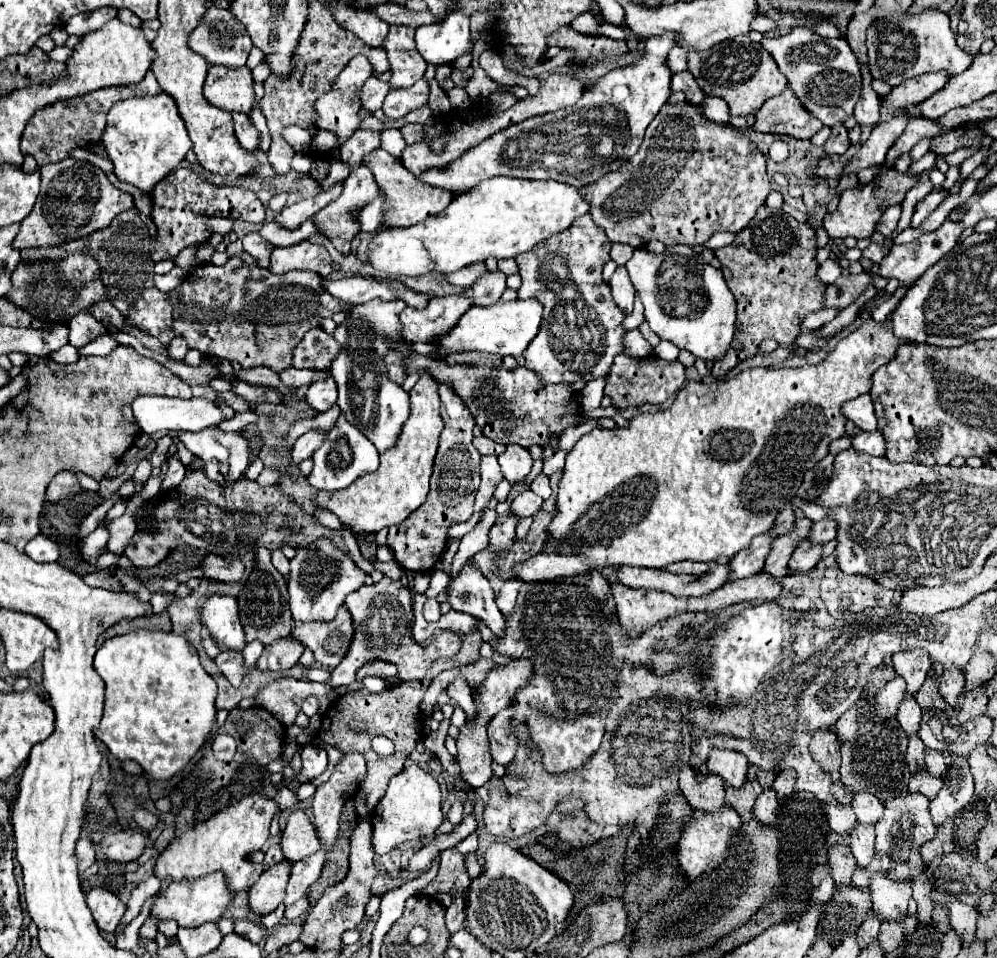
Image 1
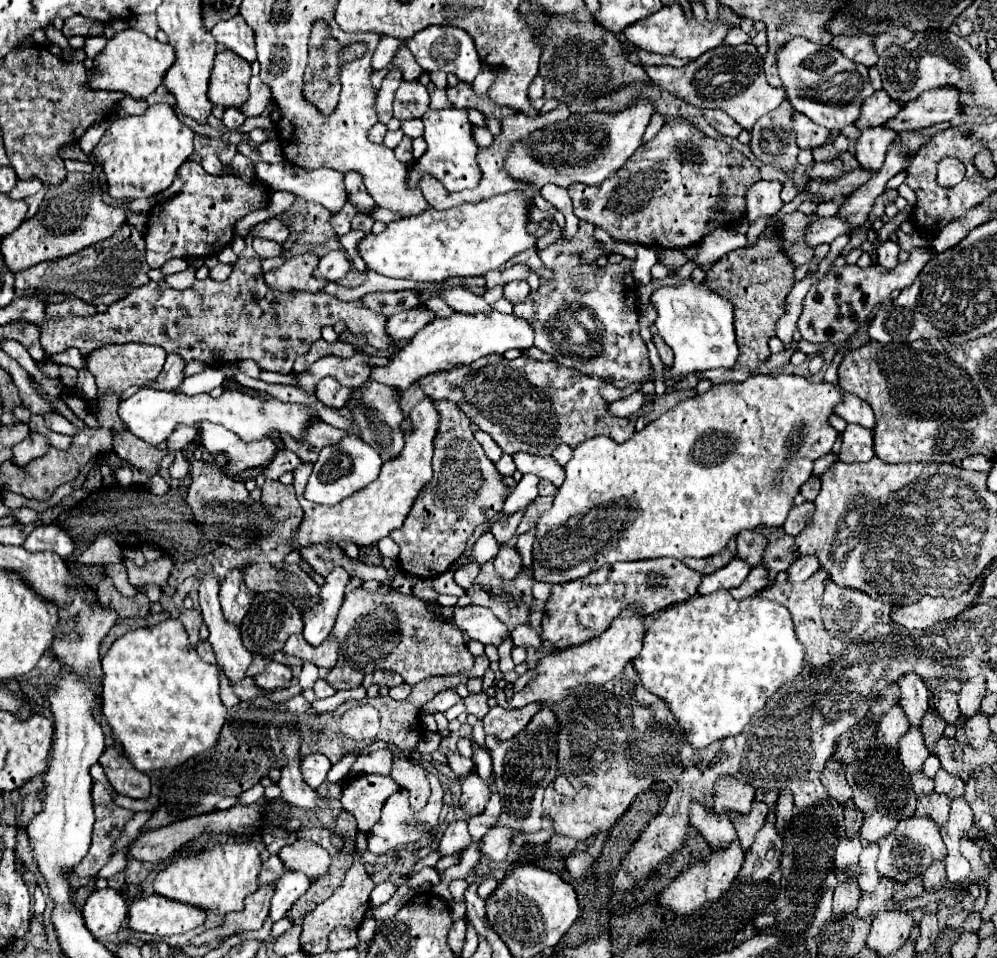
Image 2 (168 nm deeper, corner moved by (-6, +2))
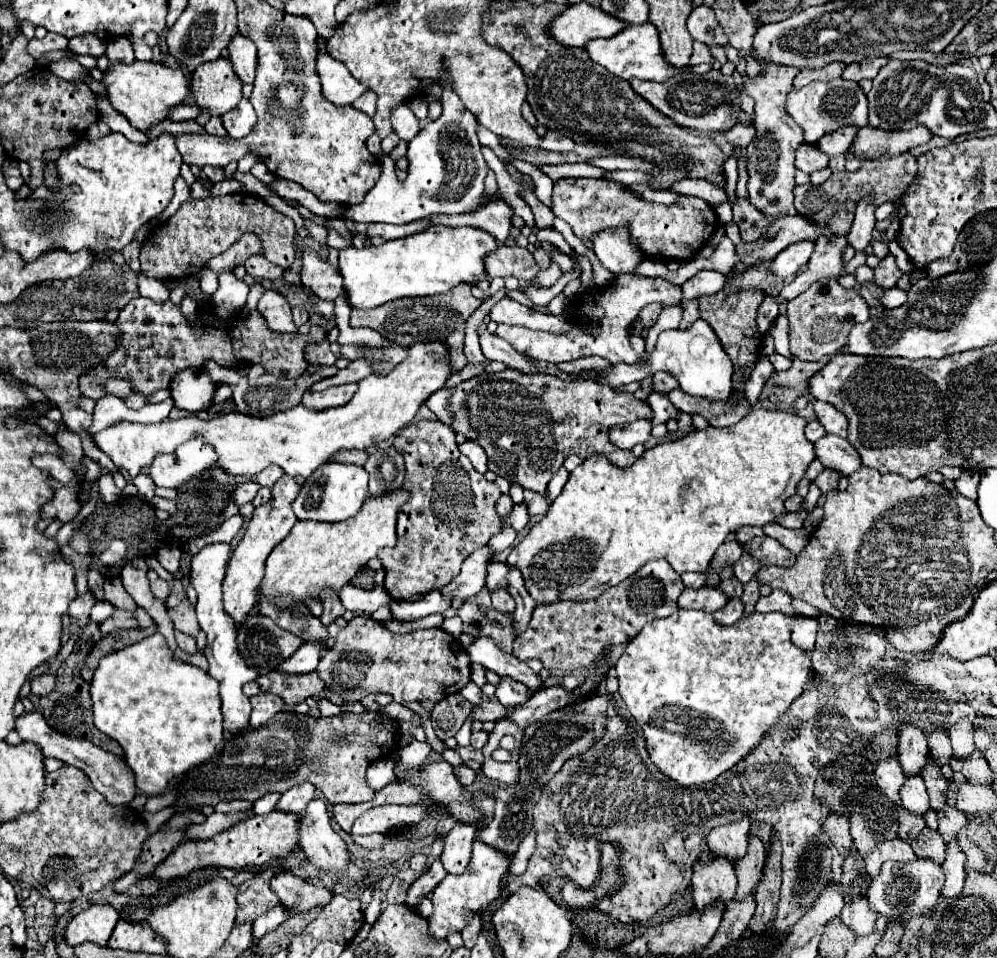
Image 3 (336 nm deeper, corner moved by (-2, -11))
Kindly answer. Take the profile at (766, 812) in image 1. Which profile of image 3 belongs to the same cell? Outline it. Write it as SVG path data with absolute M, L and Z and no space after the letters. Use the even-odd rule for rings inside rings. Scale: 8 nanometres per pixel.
M754 895L746 897L746 901L730 901L724 915L722 915L722 923L716 933L716 939L718 937L724 937L728 941L740 939L748 927L750 917L754 915L754 909L756 909Z

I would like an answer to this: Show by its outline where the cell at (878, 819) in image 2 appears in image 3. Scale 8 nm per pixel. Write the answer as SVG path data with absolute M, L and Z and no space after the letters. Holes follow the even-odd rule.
M892 839L892 841L884 841L884 843L876 845L876 849L866 857L866 871L874 879L874 877L880 875L880 867L882 867L884 861L910 863L914 859L916 859L916 855L906 841Z

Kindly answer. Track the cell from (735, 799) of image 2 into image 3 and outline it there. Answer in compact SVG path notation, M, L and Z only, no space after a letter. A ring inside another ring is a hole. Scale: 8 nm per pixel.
M748 819L712 829L708 835L708 847L712 851L712 857L726 857L730 861L742 859L748 849L748 829Z

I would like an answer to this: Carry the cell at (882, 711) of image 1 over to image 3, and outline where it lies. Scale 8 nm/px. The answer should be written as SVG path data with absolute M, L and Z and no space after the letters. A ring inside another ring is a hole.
M898 757L882 759L876 765L876 783L880 785L880 791L896 805L900 807L900 789L904 785L904 773L900 773Z

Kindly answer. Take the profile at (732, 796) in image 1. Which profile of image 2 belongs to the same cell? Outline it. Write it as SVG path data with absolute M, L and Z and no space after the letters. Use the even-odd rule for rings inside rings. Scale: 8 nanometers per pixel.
M758 800L752 802L752 808L750 808L748 814L732 812L732 822L734 822L734 828L738 832L740 842L744 844L744 852L754 842L754 834L762 828L762 824L766 820L766 814L768 814L768 806L764 802L758 802Z

